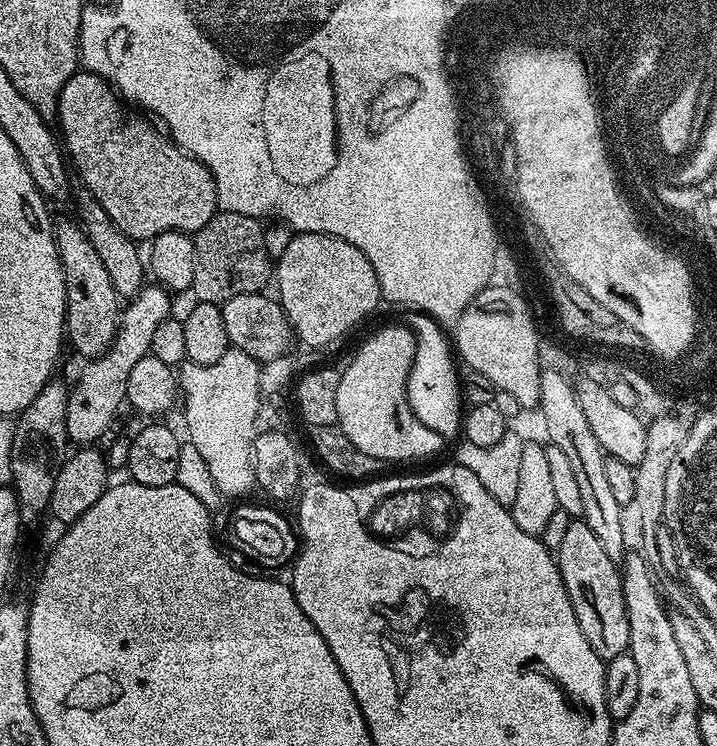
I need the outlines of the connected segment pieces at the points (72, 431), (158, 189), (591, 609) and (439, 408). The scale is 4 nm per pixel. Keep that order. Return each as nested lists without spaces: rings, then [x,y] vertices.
[[[145,286],[137,296],[131,297],[123,305],[119,315],[119,328],[112,344],[104,355],[89,359],[80,372],[80,381],[71,385],[66,406],[66,430],[68,439],[76,446],[92,446],[108,432],[108,427],[116,420],[116,411],[125,407],[128,395],[126,381],[130,370],[134,370],[138,358],[149,355],[154,342],[154,330],[169,319],[173,297],[167,288]]]
[[[77,70],[66,82],[66,86],[62,86],[60,100],[56,104],[54,116],[55,119],[60,119],[60,128],[58,127],[58,132],[62,137],[63,147],[70,157],[70,164],[74,169],[75,175],[77,172],[77,174],[80,175],[81,182],[84,183],[81,185],[83,185],[86,191],[88,191],[89,194],[103,206],[106,210],[106,214],[110,214],[114,226],[118,226],[118,230],[122,230],[130,237],[130,239],[137,242],[143,242],[143,240],[145,240],[145,242],[151,242],[156,239],[156,236],[166,234],[167,232],[195,234],[198,230],[202,230],[202,226],[206,226],[206,222],[210,222],[210,218],[215,216],[218,211],[216,207],[216,183],[210,174],[210,170],[203,162],[194,159],[193,156],[189,156],[183,148],[176,145],[176,141],[165,135],[151,119],[145,118],[143,115],[140,115],[141,117],[127,116],[127,114],[124,113],[123,107],[125,108],[125,105],[122,103],[121,97],[118,95],[116,89],[113,88],[108,81],[103,80],[101,76],[94,74],[93,72]]]
[[[582,518],[573,519],[560,536],[560,545],[554,548],[560,577],[574,606],[574,618],[586,634],[586,642],[594,646],[594,654],[610,661],[628,650],[630,622],[626,618],[626,602],[622,594],[622,575],[617,561],[611,560],[598,543],[594,530]]]
[[[409,311],[407,316],[406,327],[416,339],[414,362],[408,375],[408,401],[418,422],[430,426],[445,442],[455,441],[462,432],[462,376],[459,371],[456,373],[458,360],[453,345],[449,337],[448,340],[444,337],[445,329],[432,317],[414,311]]]

